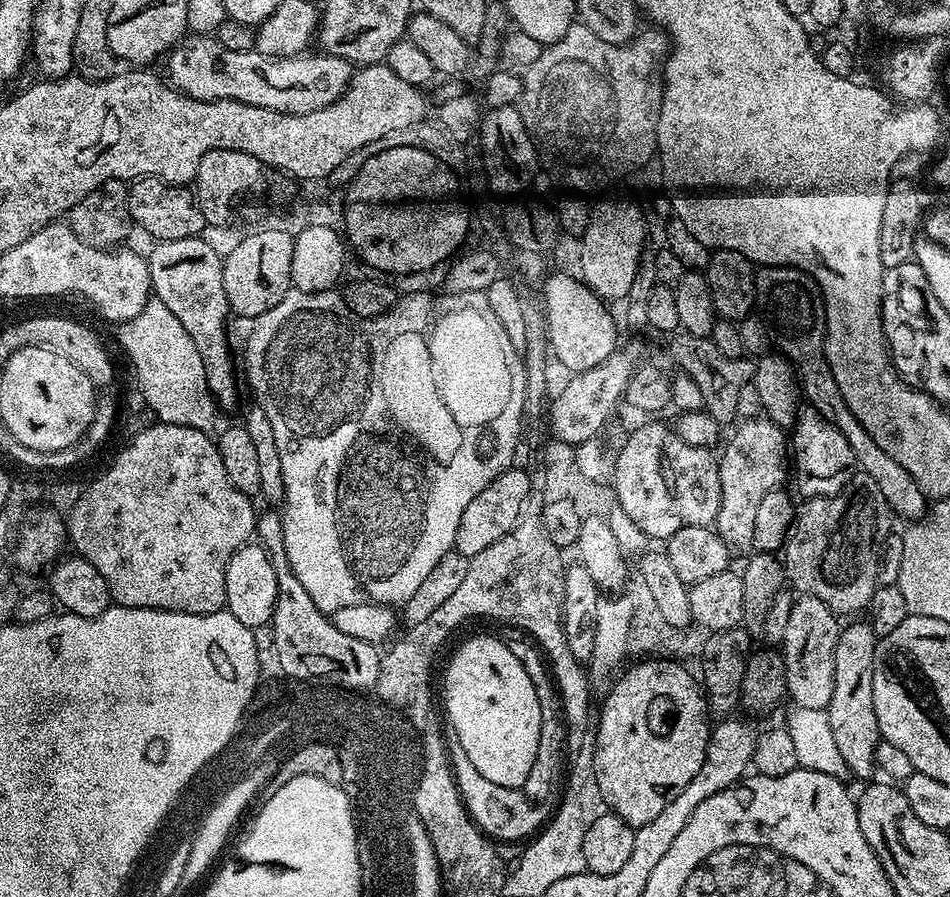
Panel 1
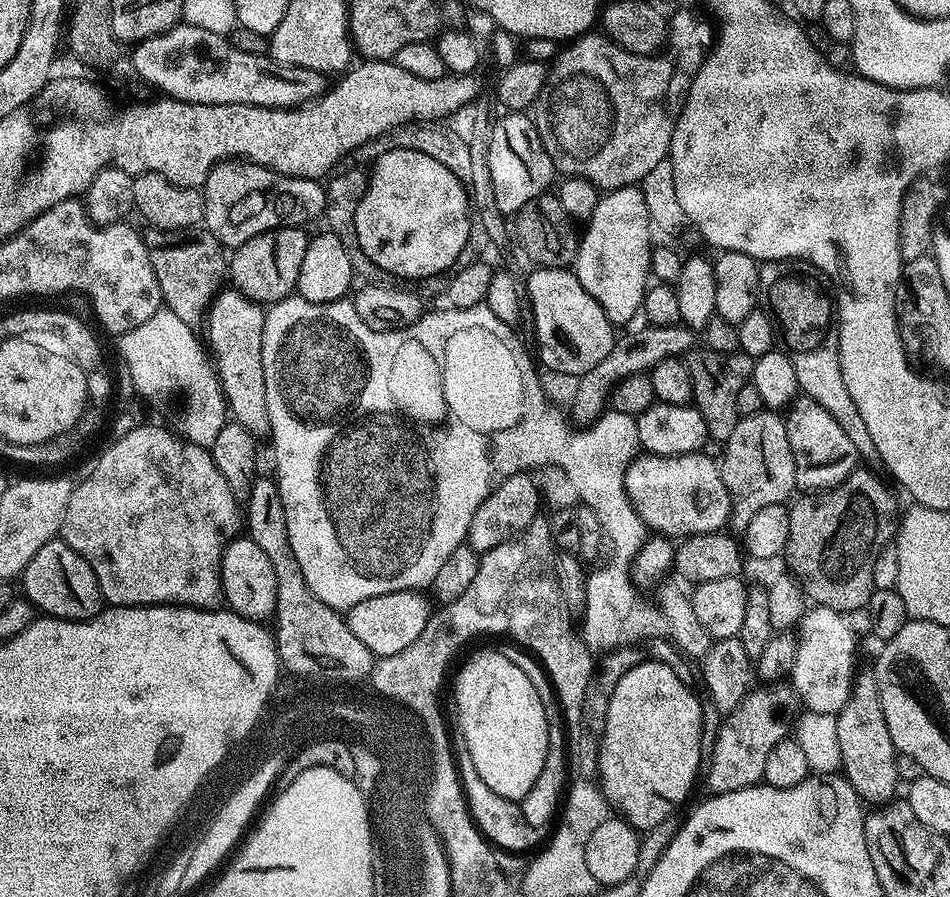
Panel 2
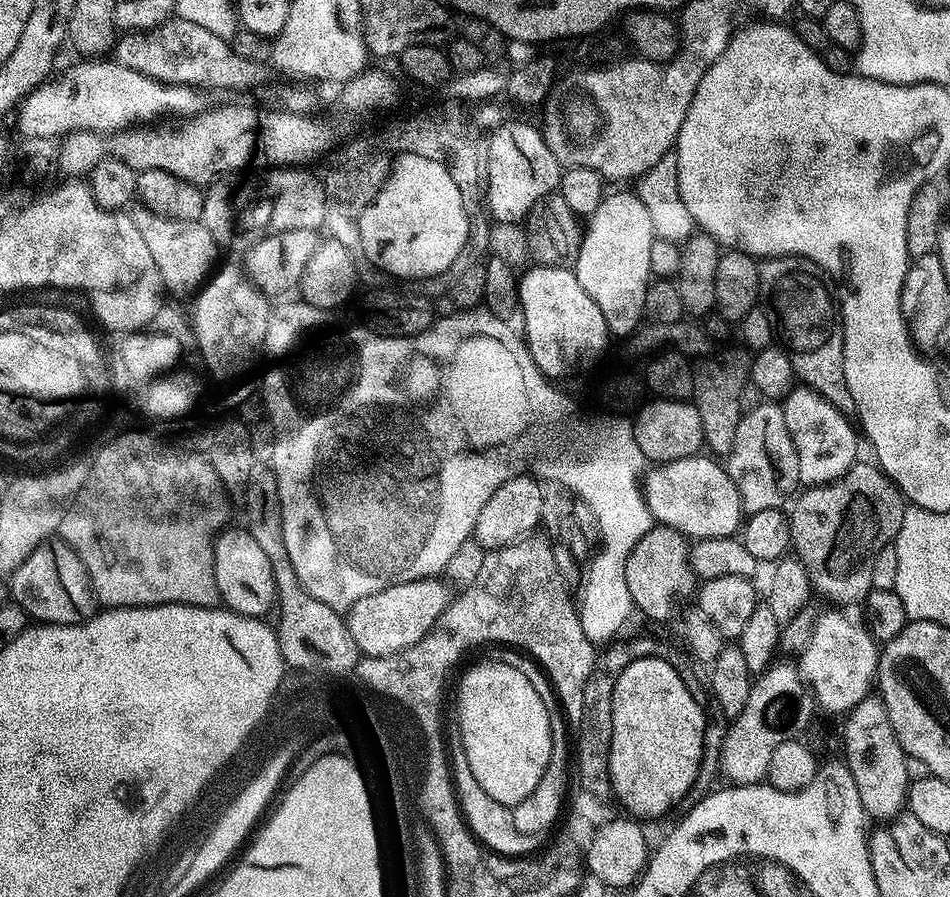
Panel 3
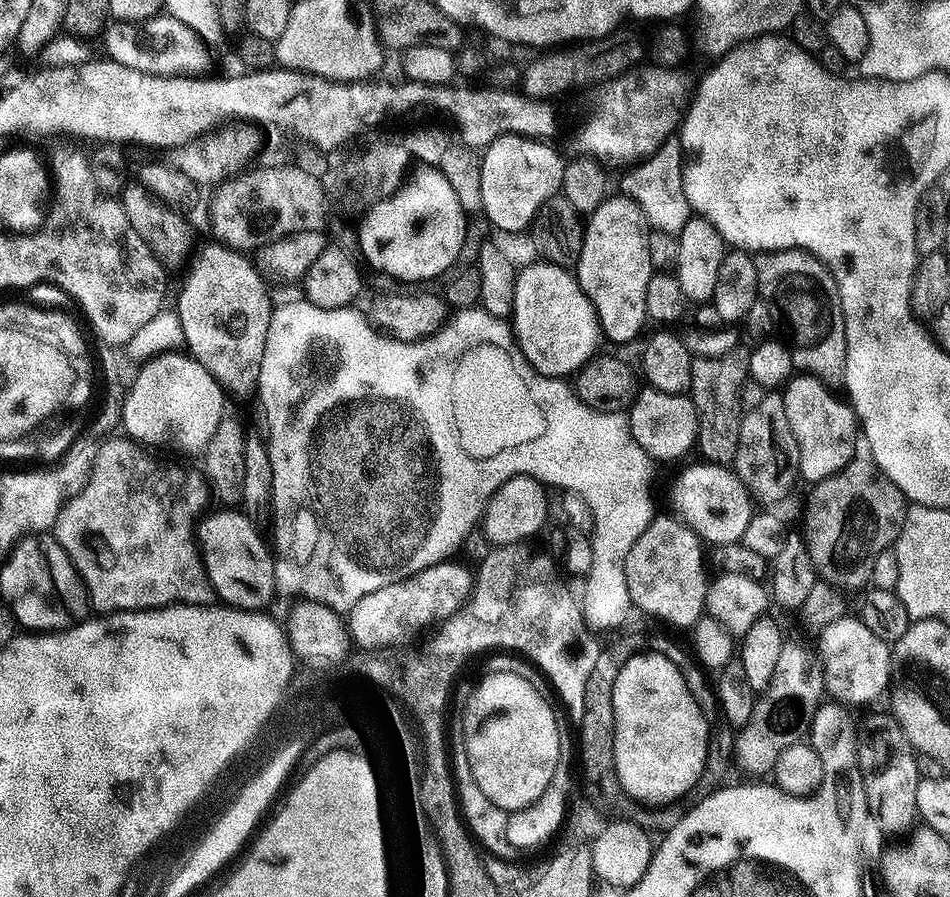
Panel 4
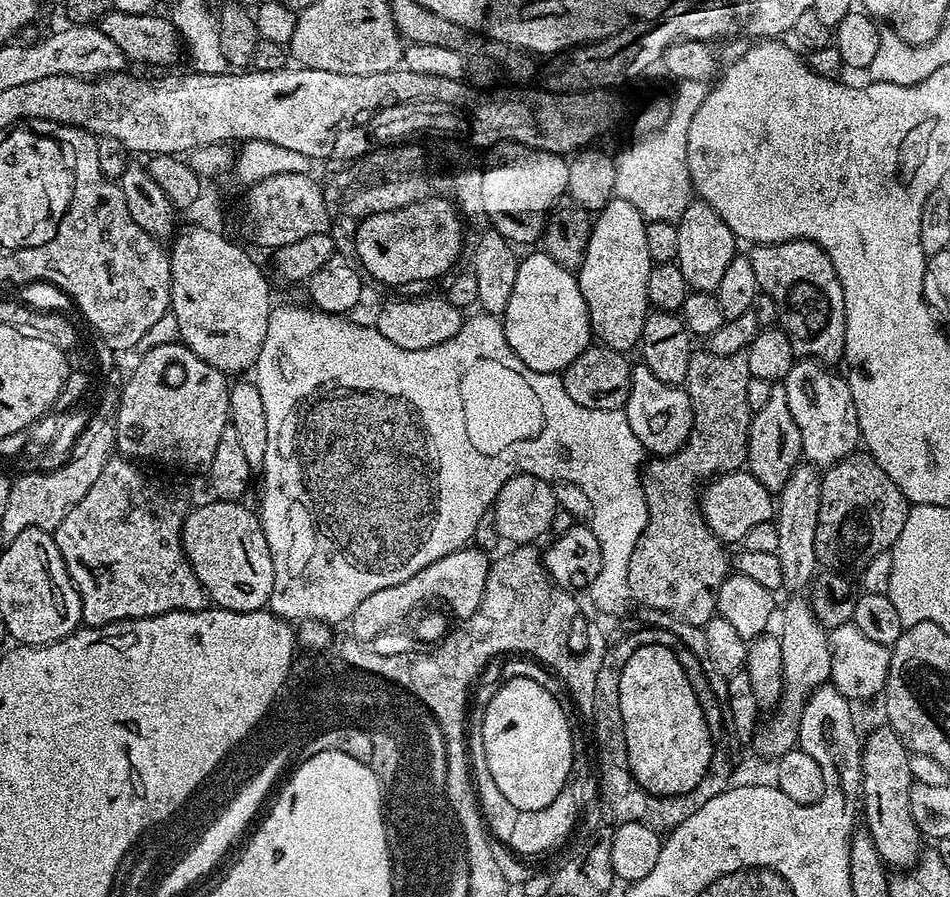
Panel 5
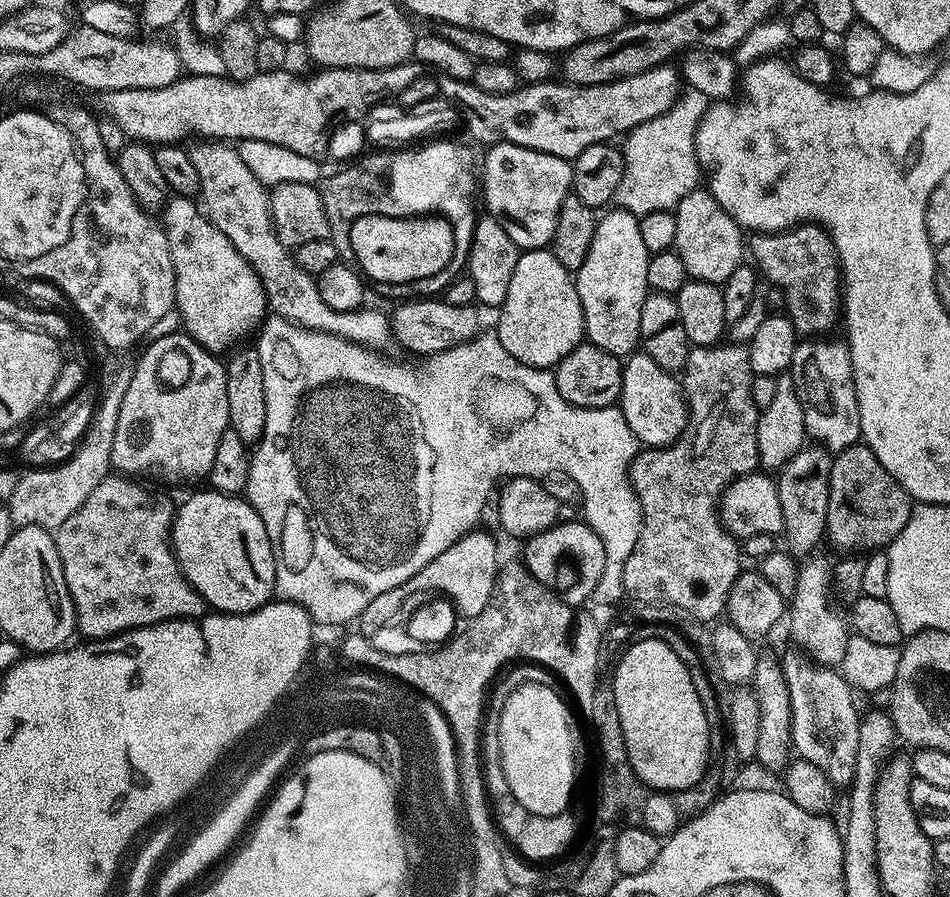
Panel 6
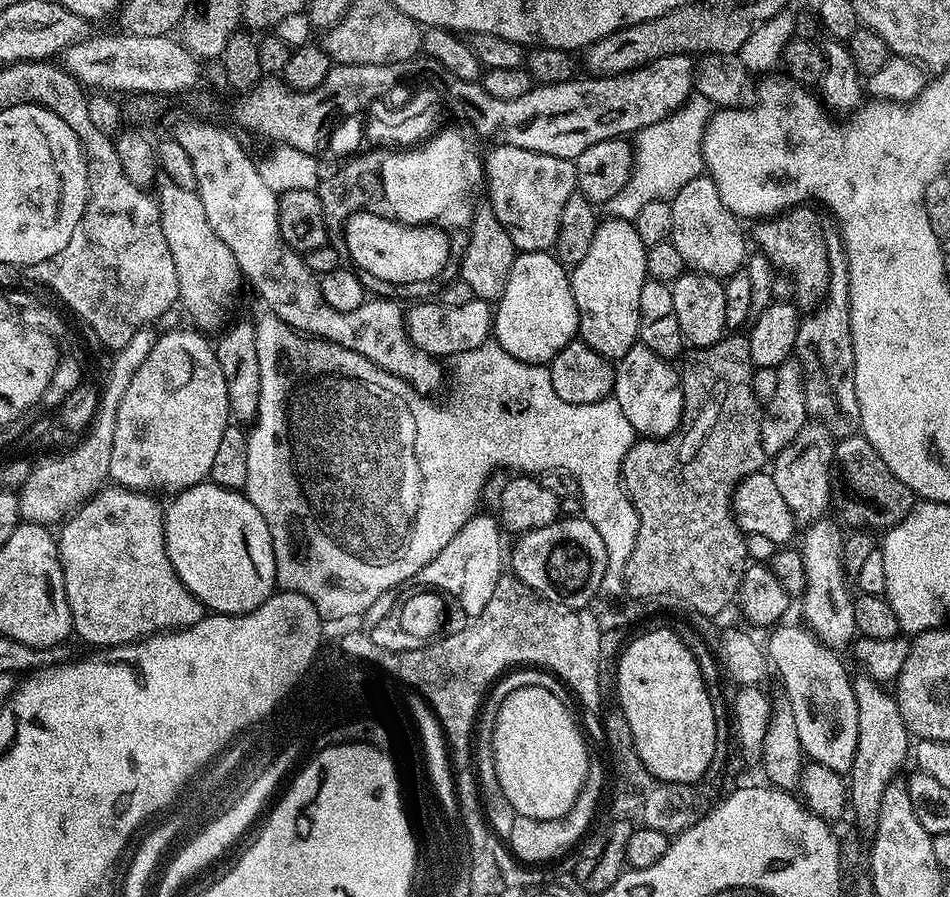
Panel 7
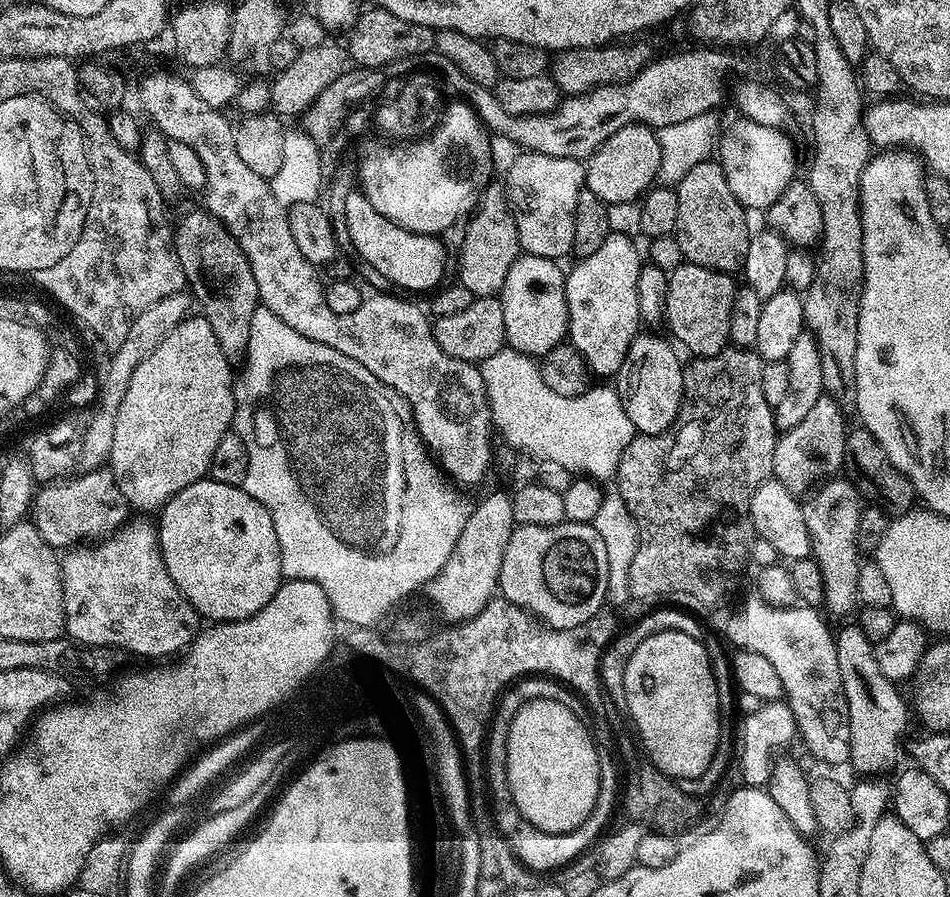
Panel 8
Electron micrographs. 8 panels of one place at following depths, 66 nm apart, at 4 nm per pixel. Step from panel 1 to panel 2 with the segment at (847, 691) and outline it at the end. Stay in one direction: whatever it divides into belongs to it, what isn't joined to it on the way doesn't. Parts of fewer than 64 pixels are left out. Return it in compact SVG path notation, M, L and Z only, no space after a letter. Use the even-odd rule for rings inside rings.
M872 670L855 673L848 700L835 715L838 722L838 747L842 749L842 775L852 784L861 801L887 802L898 785L896 774L897 750L892 745L882 703L879 701L878 682Z

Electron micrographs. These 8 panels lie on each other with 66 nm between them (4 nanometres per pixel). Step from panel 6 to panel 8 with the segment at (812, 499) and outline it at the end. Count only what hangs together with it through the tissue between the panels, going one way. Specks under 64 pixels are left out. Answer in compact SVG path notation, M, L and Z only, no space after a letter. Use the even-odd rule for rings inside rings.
M820 396L802 421L777 437L772 473L788 491L802 494L810 480L819 481L822 477L837 475L839 468L841 471L846 460L845 442L848 433L848 425L841 411L841 405L831 396Z

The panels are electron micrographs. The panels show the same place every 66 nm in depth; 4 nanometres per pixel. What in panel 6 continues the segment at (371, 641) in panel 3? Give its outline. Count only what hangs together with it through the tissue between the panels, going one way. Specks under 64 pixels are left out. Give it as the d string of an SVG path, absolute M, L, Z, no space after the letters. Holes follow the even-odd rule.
M480 531L465 532L449 548L442 550L438 558L422 566L418 574L402 582L402 586L394 586L394 590L386 590L386 594L378 594L378 598L374 598L374 602L370 602L366 610L362 610L358 618L359 631L370 637L376 630L391 625L397 619L395 616L403 610L404 603L419 592L430 592L426 594L439 594L447 598L461 617L474 618L482 614L482 610L486 610L486 606L492 600L492 593L496 591L498 565L501 560L496 553L495 542L486 533Z

